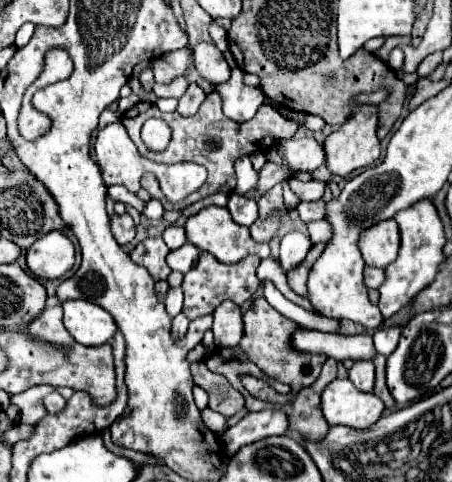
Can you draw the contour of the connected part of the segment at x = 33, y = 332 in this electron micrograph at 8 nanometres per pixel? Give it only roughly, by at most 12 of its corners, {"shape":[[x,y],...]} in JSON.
{"shape":[[62,307],[40,313],[26,333],[56,349],[74,339],[62,323]]}

